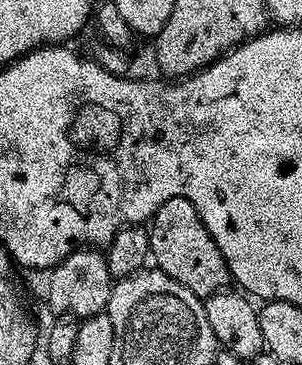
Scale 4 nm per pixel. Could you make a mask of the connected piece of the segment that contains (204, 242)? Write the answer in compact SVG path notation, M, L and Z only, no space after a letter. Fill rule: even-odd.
M186 197L167 199L167 203L155 211L147 230L152 264L171 275L175 283L183 283L183 287L202 299L230 284L229 268L215 239L207 231L203 219L199 219L199 211L195 211Z

